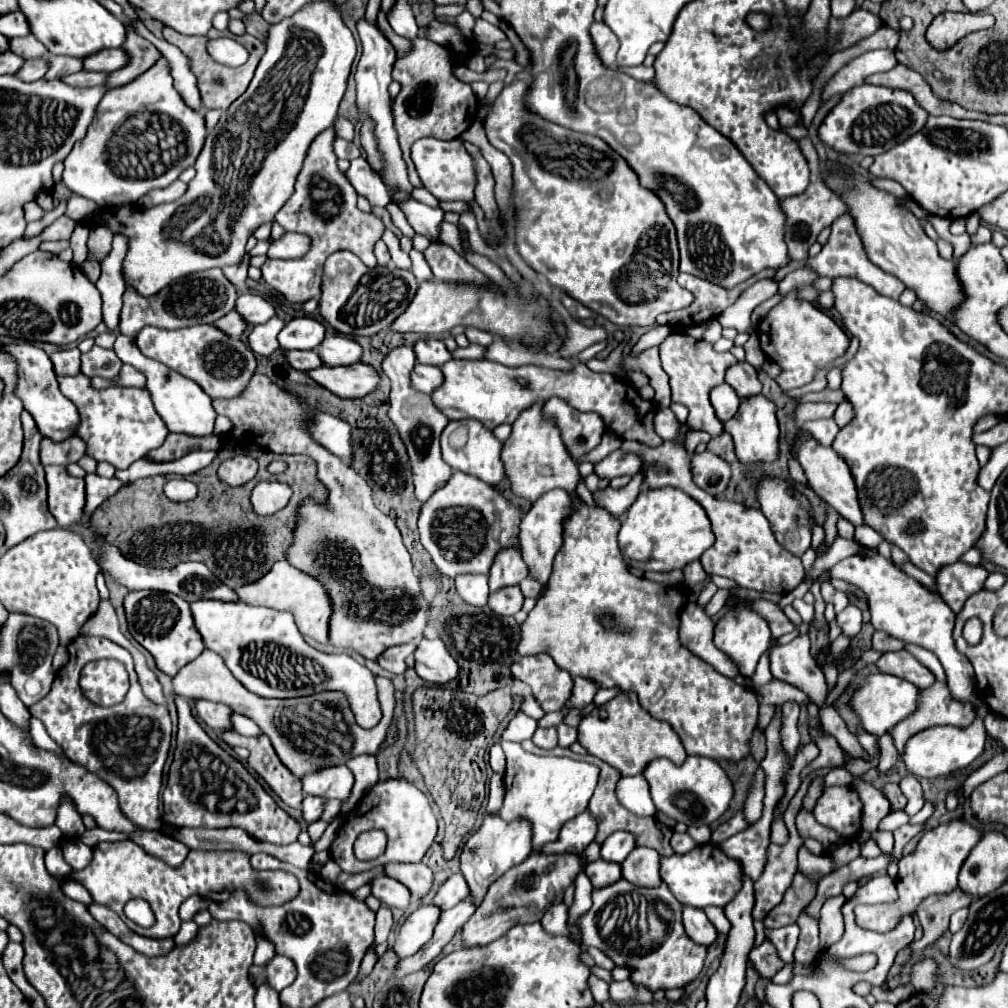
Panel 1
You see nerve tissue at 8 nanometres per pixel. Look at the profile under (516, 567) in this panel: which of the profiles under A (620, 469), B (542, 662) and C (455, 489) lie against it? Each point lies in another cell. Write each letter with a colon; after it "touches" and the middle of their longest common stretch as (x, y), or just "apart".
A: apart
B: apart
C: touches (497, 553)

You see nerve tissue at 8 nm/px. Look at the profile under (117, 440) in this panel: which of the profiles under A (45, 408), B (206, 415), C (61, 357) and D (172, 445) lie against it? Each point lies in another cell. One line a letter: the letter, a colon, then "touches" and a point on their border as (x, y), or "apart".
A: touches (71, 402)
B: touches (157, 410)
C: touches (68, 375)
D: touches (158, 446)

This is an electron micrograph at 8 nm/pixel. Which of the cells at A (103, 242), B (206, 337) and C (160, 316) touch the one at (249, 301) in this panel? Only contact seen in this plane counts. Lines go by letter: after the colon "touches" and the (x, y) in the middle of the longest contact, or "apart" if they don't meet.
A: apart
B: apart
C: touches (236, 300)

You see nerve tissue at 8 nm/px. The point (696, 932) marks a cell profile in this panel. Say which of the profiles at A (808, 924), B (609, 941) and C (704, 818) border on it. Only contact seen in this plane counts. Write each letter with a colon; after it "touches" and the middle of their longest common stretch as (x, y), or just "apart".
A: apart
B: touches (687, 933)
C: apart

